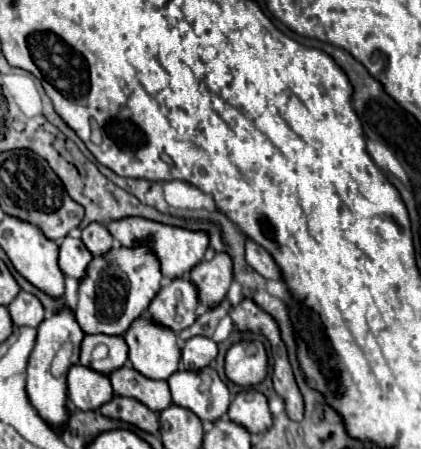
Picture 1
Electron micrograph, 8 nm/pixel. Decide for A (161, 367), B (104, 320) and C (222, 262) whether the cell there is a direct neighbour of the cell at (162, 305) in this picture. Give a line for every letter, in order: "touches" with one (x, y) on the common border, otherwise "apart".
A: touches (161, 324)
B: touches (151, 302)
C: touches (195, 288)

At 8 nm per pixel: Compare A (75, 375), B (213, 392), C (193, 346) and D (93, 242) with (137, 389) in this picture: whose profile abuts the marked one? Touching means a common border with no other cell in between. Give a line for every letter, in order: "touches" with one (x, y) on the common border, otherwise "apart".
A: touches (111, 385)
B: touches (170, 391)
C: apart
D: apart

